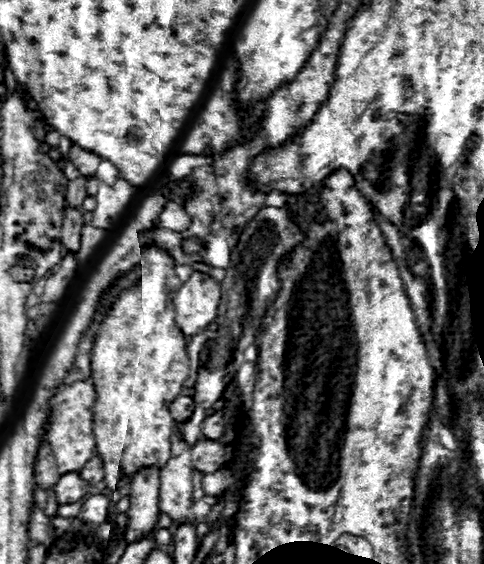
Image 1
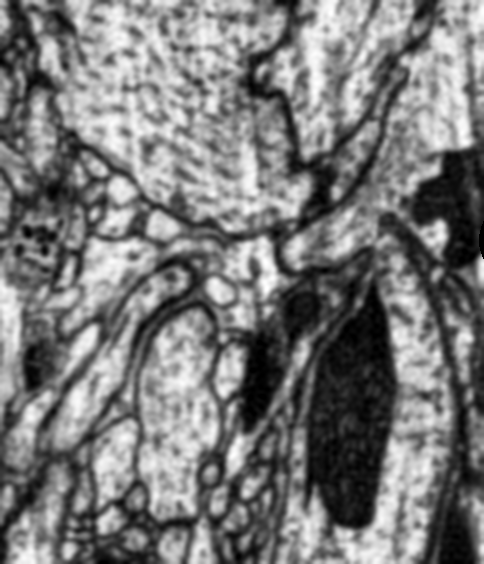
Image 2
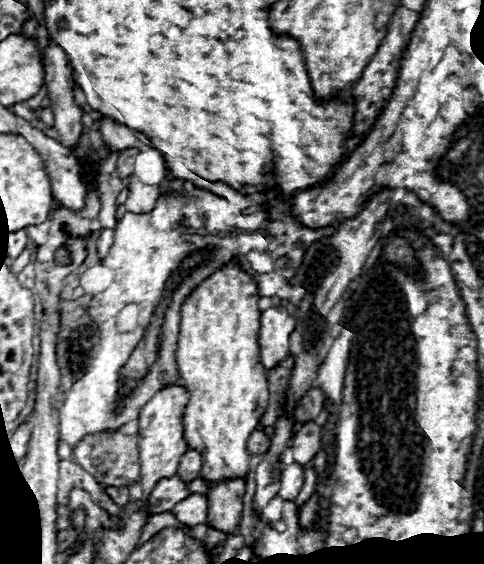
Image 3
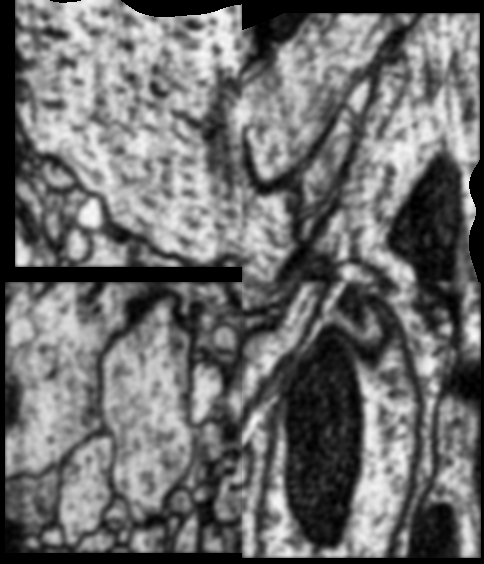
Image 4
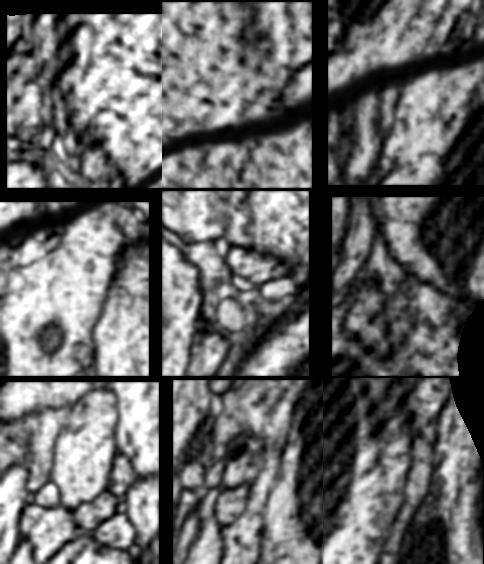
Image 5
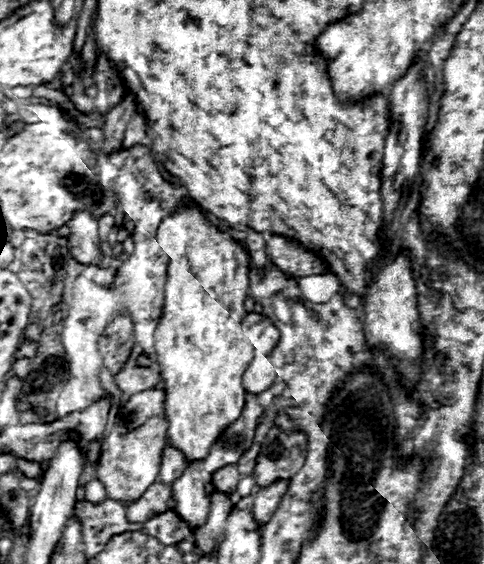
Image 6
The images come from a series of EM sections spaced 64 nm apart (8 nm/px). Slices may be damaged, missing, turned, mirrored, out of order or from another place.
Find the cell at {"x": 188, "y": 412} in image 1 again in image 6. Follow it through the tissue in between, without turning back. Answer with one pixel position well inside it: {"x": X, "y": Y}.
{"x": 226, "y": 480}

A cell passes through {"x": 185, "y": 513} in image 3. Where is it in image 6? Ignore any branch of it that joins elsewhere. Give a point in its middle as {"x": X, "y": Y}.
{"x": 170, "y": 528}

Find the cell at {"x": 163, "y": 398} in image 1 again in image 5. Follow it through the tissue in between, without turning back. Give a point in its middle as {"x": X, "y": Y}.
{"x": 144, "y": 349}

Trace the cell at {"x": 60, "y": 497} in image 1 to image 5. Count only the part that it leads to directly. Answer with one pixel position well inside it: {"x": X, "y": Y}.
{"x": 88, "y": 516}

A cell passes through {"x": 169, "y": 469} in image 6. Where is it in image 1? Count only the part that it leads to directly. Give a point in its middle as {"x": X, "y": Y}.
{"x": 94, "y": 472}

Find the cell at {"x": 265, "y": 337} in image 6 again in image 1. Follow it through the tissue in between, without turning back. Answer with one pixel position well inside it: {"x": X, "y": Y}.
{"x": 198, "y": 300}

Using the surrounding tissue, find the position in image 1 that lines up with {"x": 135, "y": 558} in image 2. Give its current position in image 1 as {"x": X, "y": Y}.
{"x": 100, "y": 523}

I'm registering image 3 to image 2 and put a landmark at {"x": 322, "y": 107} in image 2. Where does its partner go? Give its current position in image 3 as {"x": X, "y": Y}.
{"x": 331, "y": 52}

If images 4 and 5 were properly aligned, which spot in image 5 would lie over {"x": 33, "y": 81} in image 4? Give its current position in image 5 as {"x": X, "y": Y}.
{"x": 80, "y": 78}

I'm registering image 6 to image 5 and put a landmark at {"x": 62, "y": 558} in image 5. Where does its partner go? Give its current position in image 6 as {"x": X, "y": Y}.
{"x": 109, "y": 556}

